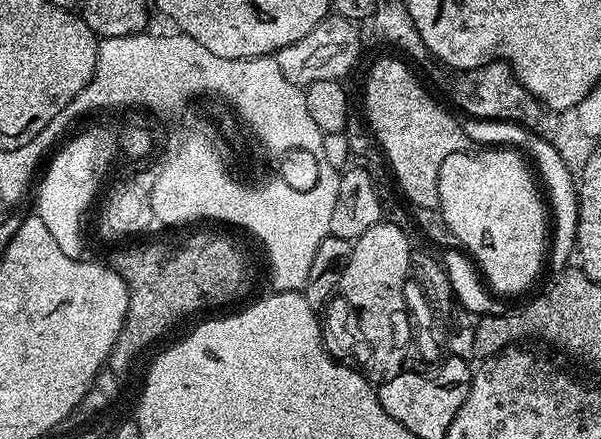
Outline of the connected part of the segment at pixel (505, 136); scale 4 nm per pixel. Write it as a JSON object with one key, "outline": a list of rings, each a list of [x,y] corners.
{"outline":[[[472,118],[463,122],[463,131],[466,132],[468,141],[481,146],[510,146],[518,148],[525,153],[536,168],[540,183],[542,184],[549,212],[551,215],[551,239],[549,242],[549,262],[560,270],[568,265],[575,250],[577,232],[577,204],[579,203],[578,187],[572,174],[565,166],[565,160],[557,152],[554,143],[545,141],[544,138],[529,132],[523,126],[514,122],[489,121],[487,119]]]}

